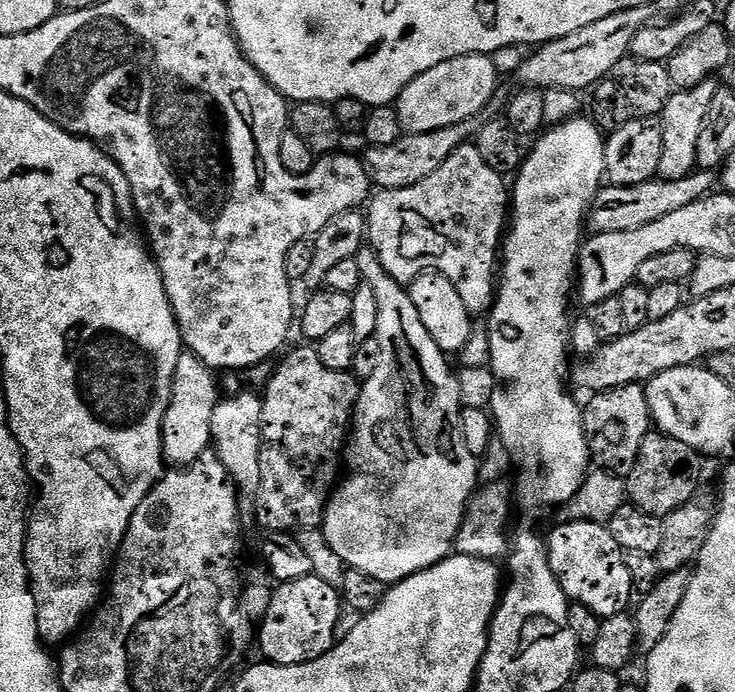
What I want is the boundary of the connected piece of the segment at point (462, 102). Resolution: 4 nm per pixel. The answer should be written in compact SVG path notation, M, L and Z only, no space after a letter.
M470 54L438 62L438 66L418 74L418 78L411 80L401 90L399 98L394 101L398 122L402 122L405 134L430 134L430 130L442 130L458 122L475 120L491 102L496 83L501 83L501 80L488 54Z

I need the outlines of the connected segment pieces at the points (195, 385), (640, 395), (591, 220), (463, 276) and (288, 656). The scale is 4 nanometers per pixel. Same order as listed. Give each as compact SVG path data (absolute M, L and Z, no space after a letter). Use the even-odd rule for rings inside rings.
M181 351L174 374L174 386L170 406L162 428L162 450L164 459L173 469L188 468L212 448L210 421L214 419L214 406L222 392L216 389L217 373L202 362L193 352Z
M627 384L609 392L597 392L587 405L583 405L584 433L588 439L588 451L597 469L613 476L626 478L638 462L638 450L653 427L648 409L648 394L644 384Z
M697 170L682 180L647 180L638 186L617 188L601 187L588 213L587 227L595 234L622 234L622 230L638 230L649 222L658 222L658 218L682 210L682 206L690 206L690 202L698 202L709 195L718 184L718 176L712 170Z
M469 142L454 150L454 154L450 154L450 158L446 158L446 162L438 166L430 178L422 178L422 182L414 186L377 191L366 208L366 240L378 254L386 274L407 286L423 272L441 272L450 278L450 282L454 282L458 294L462 294L462 302L466 302L473 317L480 318L480 315L483 317L491 313L494 289L498 284L498 257L502 252L502 237L510 216L510 188L504 185L504 180L501 173L486 166L475 143Z
M317 576L291 580L269 595L268 609L258 625L258 648L270 664L294 666L322 658L338 639L336 627L340 624L342 596L337 588L322 582Z

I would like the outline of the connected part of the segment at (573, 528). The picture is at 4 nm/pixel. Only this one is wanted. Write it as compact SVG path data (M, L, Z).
M568 520L563 523L557 526L546 543L548 561L569 601L594 610L594 614L601 618L628 612L634 600L634 589L628 557L618 546L614 534L610 534L603 523L594 520Z

